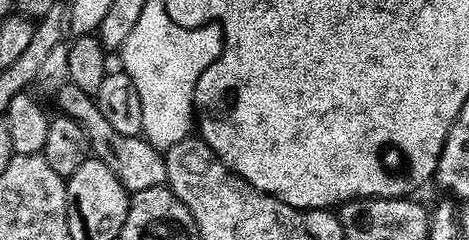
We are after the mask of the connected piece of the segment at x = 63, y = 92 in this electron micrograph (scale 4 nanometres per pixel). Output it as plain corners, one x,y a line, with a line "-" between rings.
64,83
57,89
57,95
59,95
58,112
64,117
72,117
81,123
91,144
91,153
99,157
101,163
105,163
105,167
109,167
109,171
113,171
113,175
117,175
117,179
121,179
128,194
145,191
149,187
167,185
165,156
160,150
149,144
146,137
121,135
121,131
114,129
109,123
109,119
105,119
105,115
101,115
94,96
81,91
81,87

